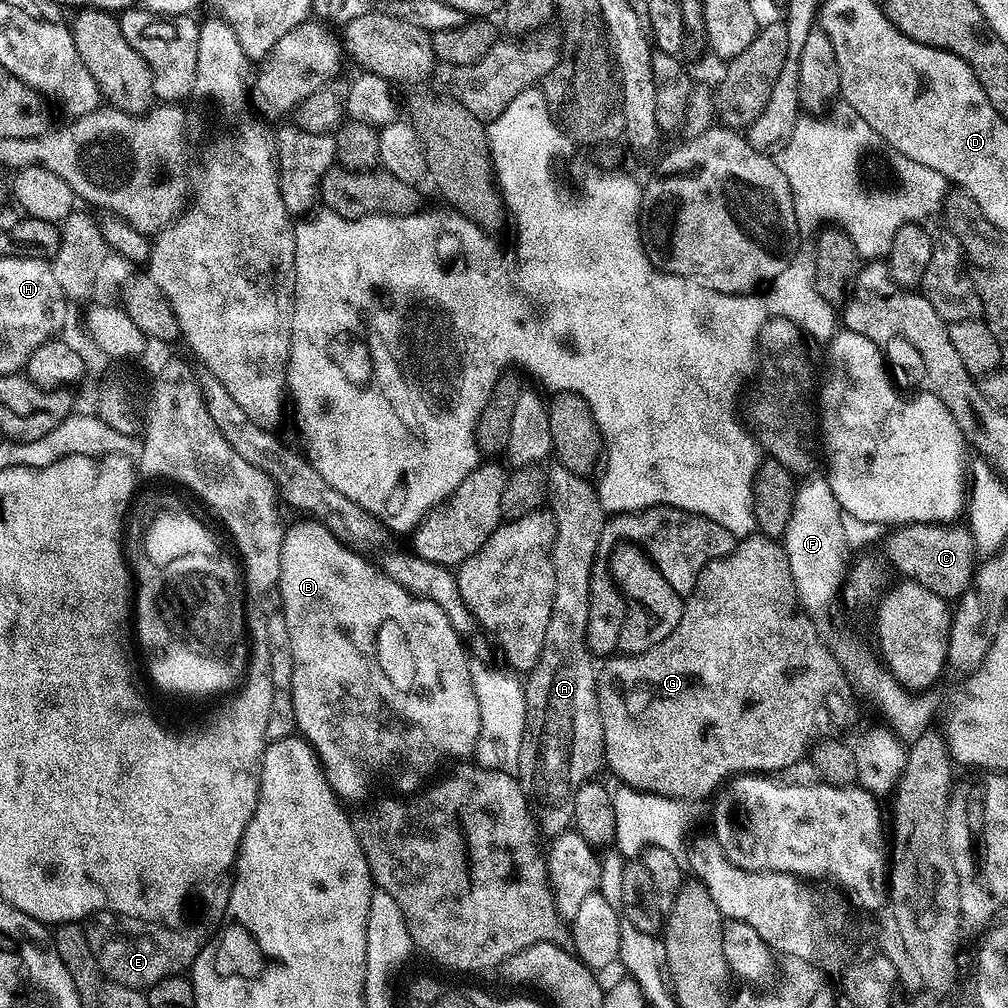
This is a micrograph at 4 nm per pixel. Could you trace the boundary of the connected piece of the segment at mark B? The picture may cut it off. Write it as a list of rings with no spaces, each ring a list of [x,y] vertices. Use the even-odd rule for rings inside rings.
[[[304,522],[308,524],[296,524],[287,529],[284,533],[284,541],[282,542],[282,558],[280,559],[280,583],[278,585],[278,593],[280,592],[280,600],[282,611],[286,618],[286,630],[290,633],[290,658],[292,659],[292,701],[294,702],[294,718],[296,719],[296,732],[303,739],[308,741],[313,752],[316,754],[317,760],[320,762],[320,767],[324,769],[324,777],[330,782],[333,792],[341,801],[360,800],[372,788],[372,783],[379,776],[384,776],[387,772],[428,772],[431,768],[439,766],[443,760],[456,760],[455,762],[463,761],[465,758],[471,757],[476,751],[476,743],[478,742],[478,734],[480,733],[480,715],[478,714],[478,698],[474,698],[474,686],[472,685],[472,675],[470,674],[470,666],[468,665],[470,653],[464,649],[464,644],[460,641],[457,625],[452,623],[452,619],[440,609],[433,600],[427,600],[425,596],[415,596],[413,592],[408,592],[398,582],[394,582],[386,573],[383,567],[371,564],[368,560],[363,560],[359,556],[359,551],[353,550],[344,541],[333,536],[330,530],[326,530],[326,526],[315,522]]]

